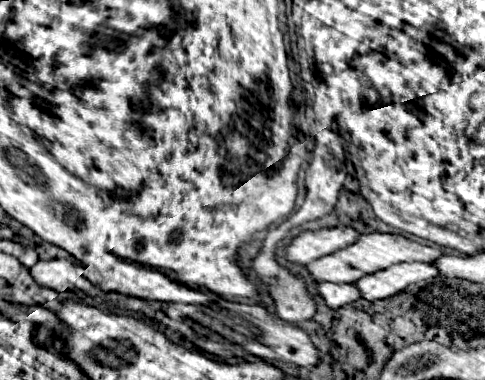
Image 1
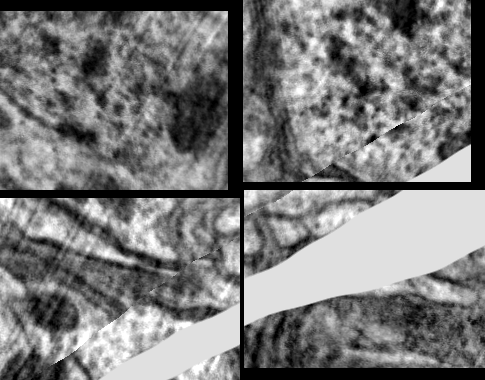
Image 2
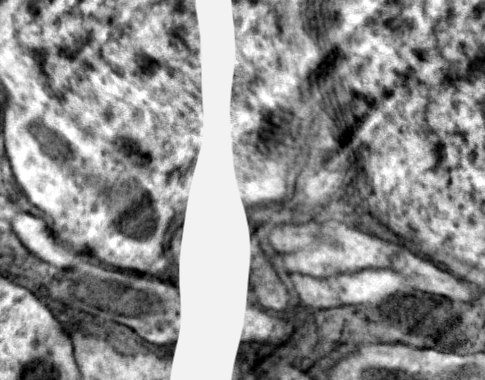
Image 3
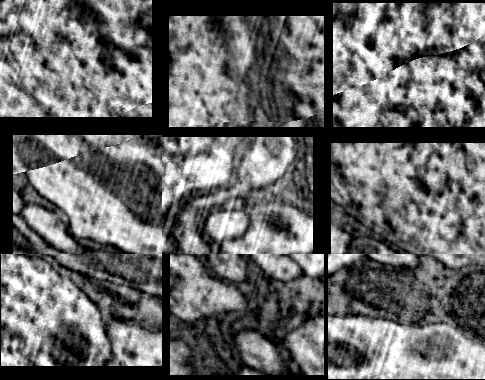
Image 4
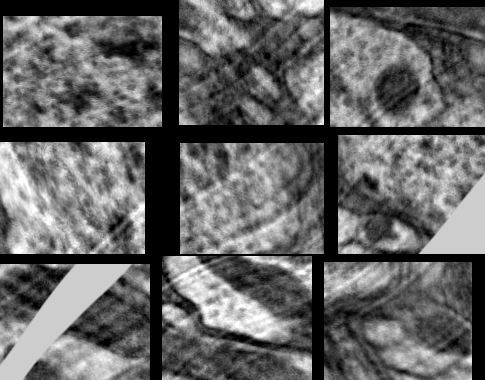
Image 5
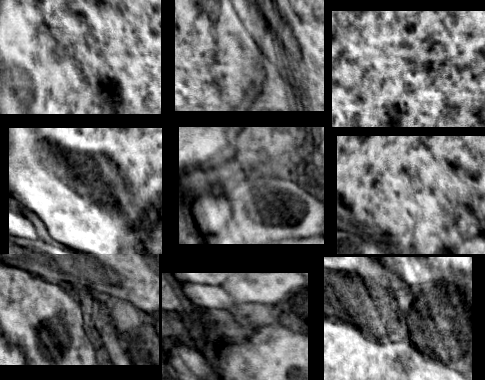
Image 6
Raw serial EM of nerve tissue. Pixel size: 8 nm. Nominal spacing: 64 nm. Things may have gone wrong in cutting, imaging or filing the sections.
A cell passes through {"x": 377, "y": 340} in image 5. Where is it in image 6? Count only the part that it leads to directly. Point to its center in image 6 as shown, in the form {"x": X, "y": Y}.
{"x": 209, "y": 216}

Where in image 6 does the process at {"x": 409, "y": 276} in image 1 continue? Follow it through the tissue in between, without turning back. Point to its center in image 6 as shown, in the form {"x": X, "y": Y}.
{"x": 265, "y": 287}

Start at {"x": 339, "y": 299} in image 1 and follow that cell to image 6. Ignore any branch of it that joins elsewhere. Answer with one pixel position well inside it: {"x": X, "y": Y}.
{"x": 207, "y": 297}

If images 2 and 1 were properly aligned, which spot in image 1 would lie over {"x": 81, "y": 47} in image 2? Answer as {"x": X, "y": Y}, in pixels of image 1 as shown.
{"x": 125, "y": 81}

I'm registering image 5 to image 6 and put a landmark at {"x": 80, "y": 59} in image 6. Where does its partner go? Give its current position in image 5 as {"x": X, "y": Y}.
{"x": 84, "y": 199}

